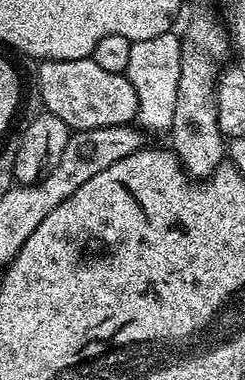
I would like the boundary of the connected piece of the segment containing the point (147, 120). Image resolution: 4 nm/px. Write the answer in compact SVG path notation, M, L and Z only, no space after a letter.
M169 32L162 36L154 36L154 40L138 40L132 43L130 64L126 73L130 84L134 84L134 92L138 92L136 122L145 131L167 131L171 127L174 116L174 100L178 100L181 41L179 33Z

